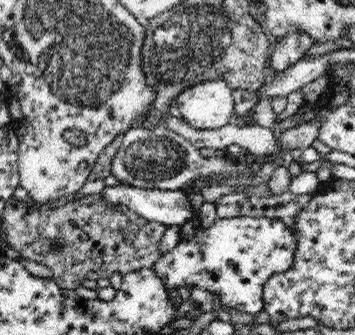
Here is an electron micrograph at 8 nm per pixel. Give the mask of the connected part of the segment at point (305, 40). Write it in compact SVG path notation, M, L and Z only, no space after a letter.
M289 33L287 36L278 39L273 54L271 54L271 68L274 73L283 73L289 66L300 59L313 46L313 37L307 33Z

